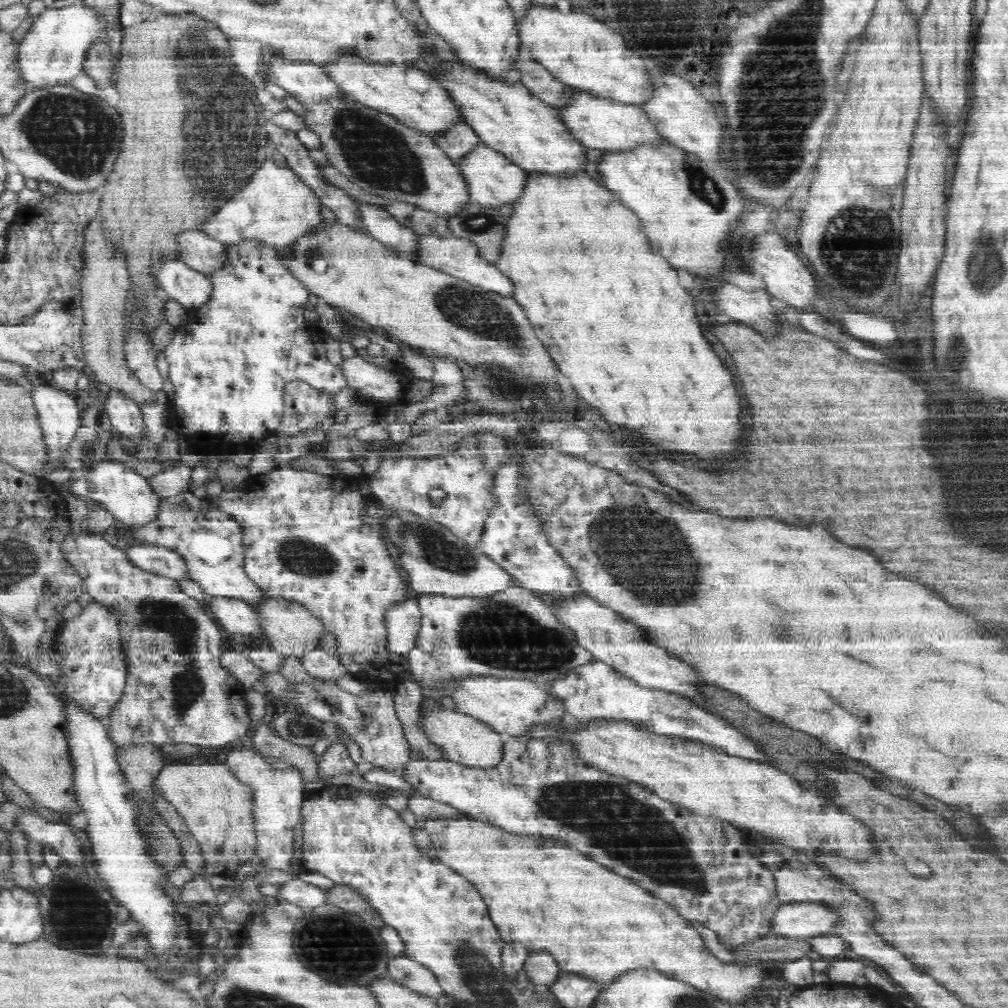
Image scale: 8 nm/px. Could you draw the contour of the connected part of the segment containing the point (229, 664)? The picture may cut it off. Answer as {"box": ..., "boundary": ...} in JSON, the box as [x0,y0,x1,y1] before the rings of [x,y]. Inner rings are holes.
{"box":[222,650,268,688],"boundary":[[[229,650],[222,656],[223,666],[228,668],[246,688],[255,688],[267,676],[268,672],[257,666],[243,650]]]}

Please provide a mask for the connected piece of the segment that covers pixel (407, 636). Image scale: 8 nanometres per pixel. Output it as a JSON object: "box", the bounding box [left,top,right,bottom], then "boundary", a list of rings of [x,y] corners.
{"box":[386,597,422,655],"boundary":[[[417,597],[392,608],[386,616],[386,621],[390,653],[406,655],[417,648],[418,634],[422,628],[422,611]]]}

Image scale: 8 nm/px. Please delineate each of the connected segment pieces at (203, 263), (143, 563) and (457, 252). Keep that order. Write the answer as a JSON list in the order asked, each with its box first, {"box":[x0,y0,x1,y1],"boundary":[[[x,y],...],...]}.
[{"box":[178,232,230,275],"boundary":[[[182,232],[178,238],[178,248],[181,248],[181,258],[178,260],[207,275],[224,270],[230,264],[229,246],[213,240],[205,232]]]},{"box":[127,542,190,580],"boundary":[[[143,542],[141,545],[131,546],[127,551],[132,561],[142,568],[178,580],[190,579],[186,557],[172,547]]]},{"box":[420,234,516,296],"boundary":[[[451,234],[447,237],[435,235],[424,237],[421,246],[422,257],[420,262],[432,265],[432,267],[438,267],[438,269],[444,269],[444,271],[452,273],[454,276],[462,277],[472,284],[502,293],[504,296],[514,296],[516,281],[506,275],[494,261],[489,261],[486,257],[482,257],[481,248],[479,248],[478,244]]]}]

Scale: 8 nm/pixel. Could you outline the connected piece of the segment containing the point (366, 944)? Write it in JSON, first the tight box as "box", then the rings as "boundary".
{"box":[292,902,388,984],"boundary":[[[328,902],[310,909],[296,922],[292,934],[294,952],[306,968],[324,976],[336,984],[368,984],[376,982],[382,974],[388,973],[387,943],[382,938],[381,927],[370,924],[358,913],[348,911],[336,903]]]}

